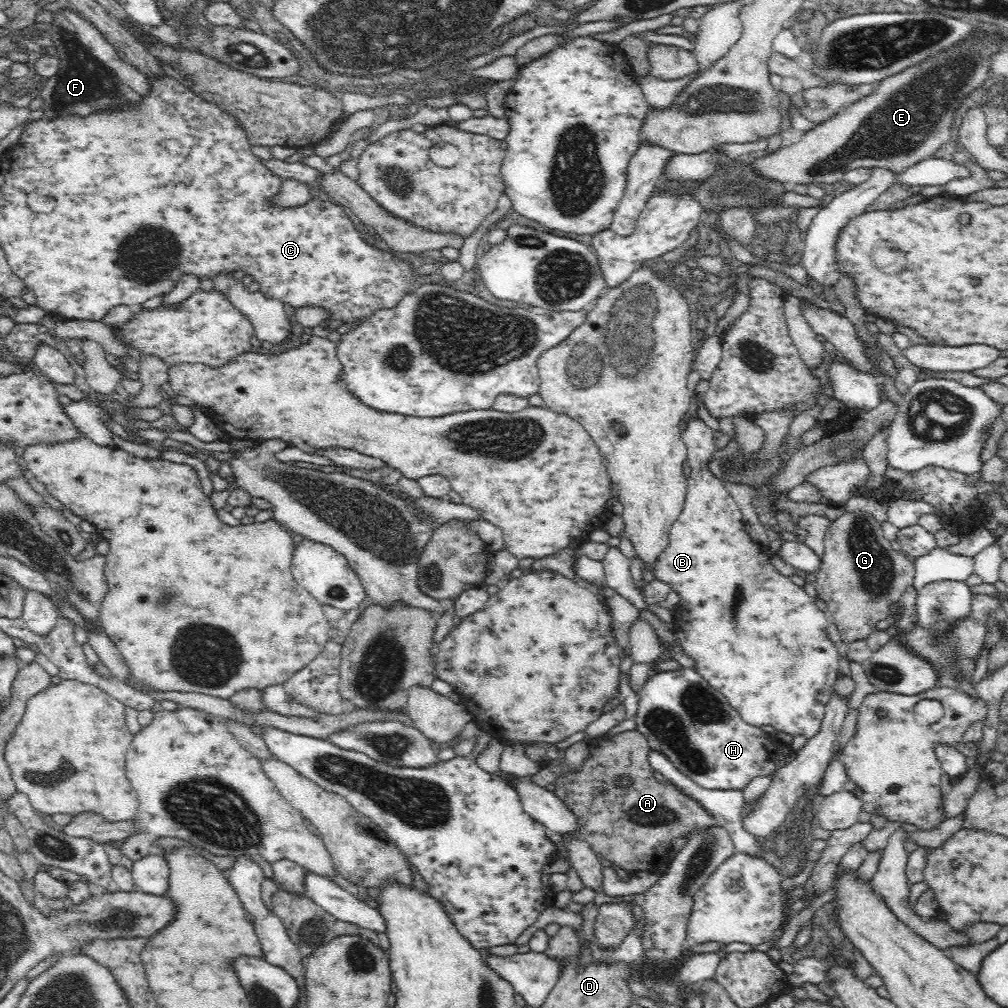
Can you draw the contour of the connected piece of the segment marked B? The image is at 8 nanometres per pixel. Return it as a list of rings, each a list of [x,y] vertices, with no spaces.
[[[685,455],[685,465],[690,470],[684,478],[685,500],[682,503],[680,514],[668,526],[668,546],[660,552],[654,566],[658,580],[670,584],[671,588],[680,595],[680,605],[673,608],[676,613],[675,622],[664,622],[648,609],[641,610],[640,617],[649,622],[658,633],[662,646],[666,648],[666,651],[662,654],[663,658],[672,659],[677,661],[681,667],[698,671],[698,674],[701,674],[718,692],[726,697],[730,707],[736,710],[748,724],[756,726],[758,729],[762,729],[764,726],[772,726],[776,732],[782,732],[793,737],[814,738],[818,734],[818,730],[822,728],[820,718],[824,715],[824,704],[835,695],[832,684],[842,674],[839,670],[839,658],[842,655],[837,644],[829,638],[827,632],[829,618],[822,611],[822,608],[816,606],[814,598],[810,598],[810,594],[806,594],[808,592],[806,588],[796,585],[773,568],[771,562],[769,562],[772,557],[770,551],[750,538],[748,531],[746,531],[746,523],[742,519],[742,513],[740,513],[739,507],[724,487],[724,482],[716,478],[706,464],[694,464],[694,462],[690,462],[687,455]]]

